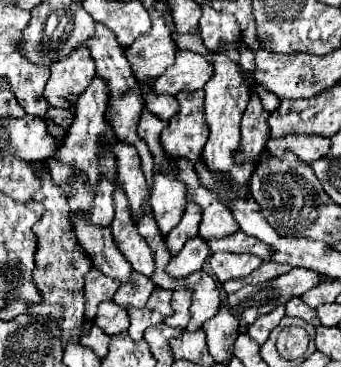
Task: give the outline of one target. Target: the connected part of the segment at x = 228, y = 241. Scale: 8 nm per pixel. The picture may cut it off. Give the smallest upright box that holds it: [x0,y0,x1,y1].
[206,231,268,261]

